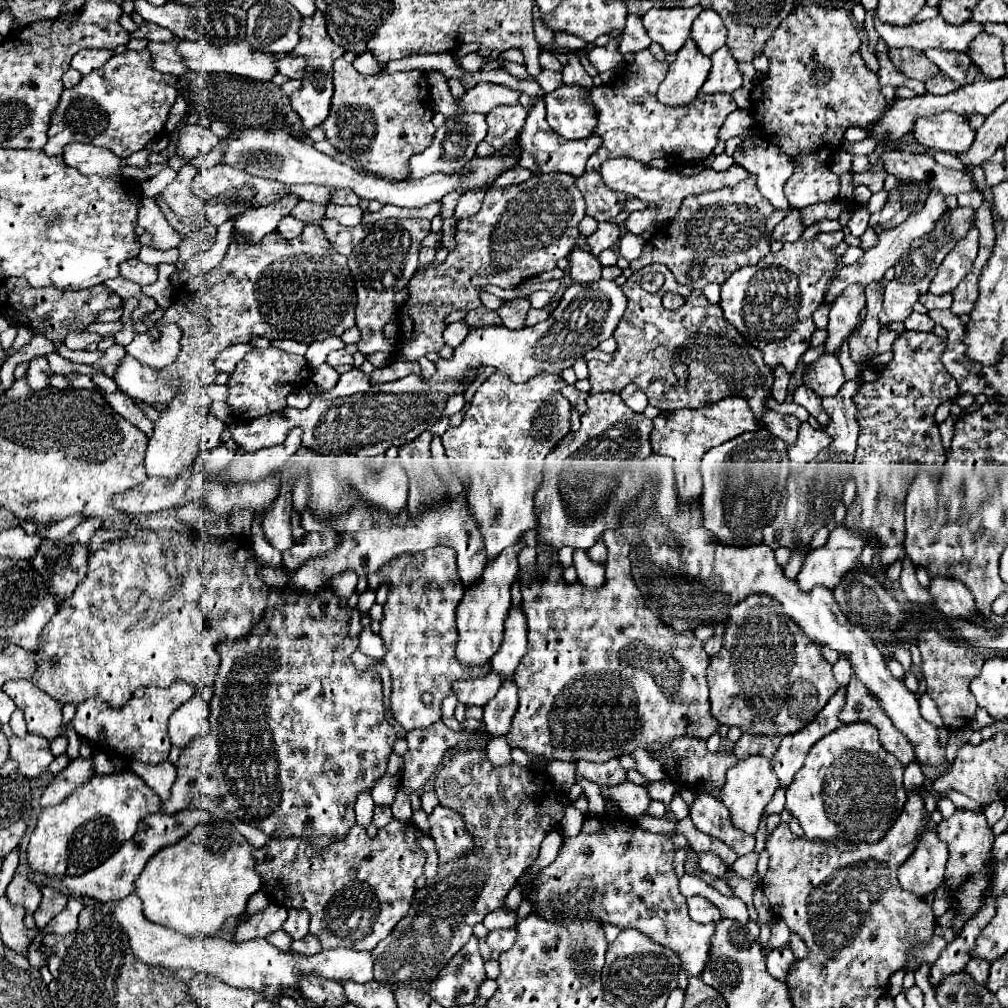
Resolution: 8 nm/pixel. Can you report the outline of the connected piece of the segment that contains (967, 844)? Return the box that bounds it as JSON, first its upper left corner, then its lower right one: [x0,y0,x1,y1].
[937,808,995,934]

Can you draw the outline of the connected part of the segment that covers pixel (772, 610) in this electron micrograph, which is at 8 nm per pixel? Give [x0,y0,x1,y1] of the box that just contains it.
[707,594,839,736]

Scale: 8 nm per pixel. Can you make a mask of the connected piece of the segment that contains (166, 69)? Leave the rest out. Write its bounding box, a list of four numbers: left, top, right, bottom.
[147,38,187,74]

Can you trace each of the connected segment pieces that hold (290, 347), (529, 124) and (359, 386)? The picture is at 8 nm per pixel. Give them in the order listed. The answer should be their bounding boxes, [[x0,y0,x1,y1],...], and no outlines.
[[273,340,307,354],[517,96,601,176],[307,368,371,398]]

